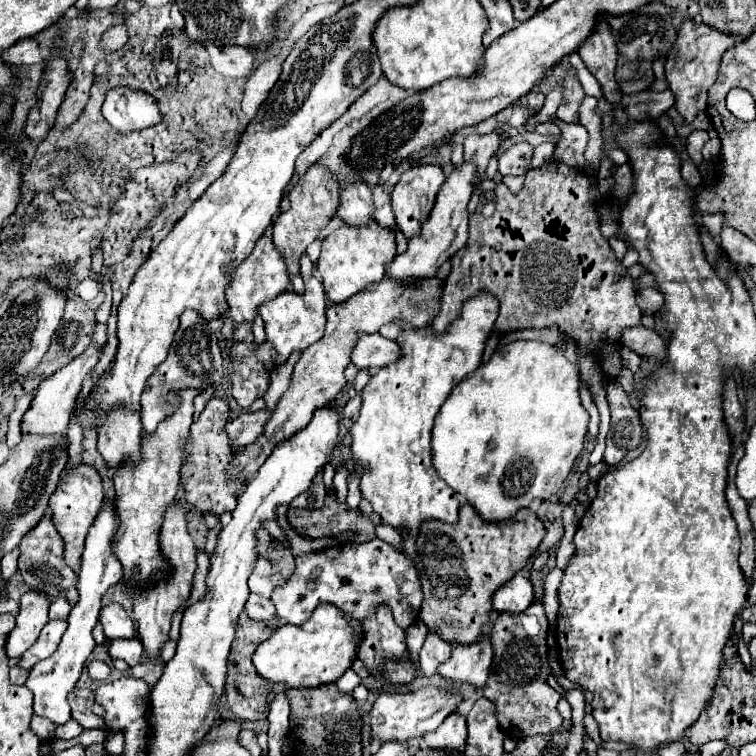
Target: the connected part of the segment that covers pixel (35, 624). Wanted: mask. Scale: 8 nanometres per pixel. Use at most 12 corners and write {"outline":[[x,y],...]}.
{"outline":[[21,596],[17,624],[7,636],[7,658],[19,658],[49,622],[49,600]]}

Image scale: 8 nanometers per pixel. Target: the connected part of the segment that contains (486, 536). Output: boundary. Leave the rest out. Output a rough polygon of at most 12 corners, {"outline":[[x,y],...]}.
{"outline":[[529,510],[417,536],[421,620],[449,644],[491,626],[493,592],[545,536]]}

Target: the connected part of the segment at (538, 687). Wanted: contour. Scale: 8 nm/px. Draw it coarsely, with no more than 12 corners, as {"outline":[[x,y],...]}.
{"outline":[[547,616],[493,622],[485,698],[515,740],[561,728]]}

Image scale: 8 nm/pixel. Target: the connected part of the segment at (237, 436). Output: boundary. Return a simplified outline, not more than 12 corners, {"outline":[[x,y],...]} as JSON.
{"outline":[[243,412],[227,426],[233,446],[245,448],[263,434],[273,412]]}

